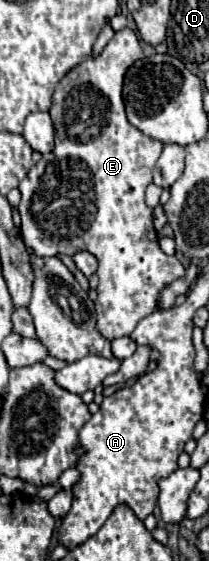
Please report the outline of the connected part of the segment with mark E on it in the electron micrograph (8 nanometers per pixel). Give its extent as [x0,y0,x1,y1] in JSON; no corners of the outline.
[19,27,185,341]

